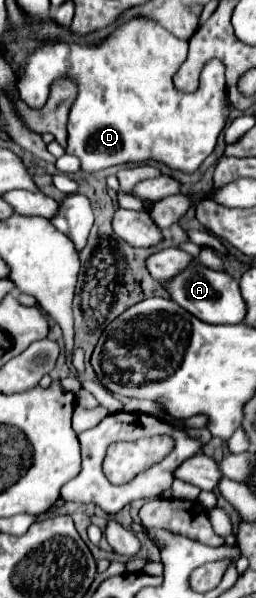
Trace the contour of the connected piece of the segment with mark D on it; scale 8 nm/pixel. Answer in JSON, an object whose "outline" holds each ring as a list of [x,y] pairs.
{"outline":[[[134,17],[130,23],[116,29],[104,43],[86,47],[74,43],[46,43],[28,57],[26,75],[20,79],[20,99],[38,109],[46,103],[50,83],[62,75],[70,75],[78,83],[78,99],[74,101],[68,117],[68,138],[66,153],[82,161],[82,171],[94,173],[112,165],[122,163],[142,163],[142,161],[124,161],[124,159],[148,159],[166,163],[172,169],[192,173],[200,163],[214,151],[216,139],[226,125],[232,105],[228,105],[226,83],[224,83],[224,65],[218,59],[212,59],[207,67],[208,74],[201,74],[198,89],[194,93],[178,91],[172,83],[174,69],[188,55],[188,41],[182,41],[168,33],[152,19]]]}

